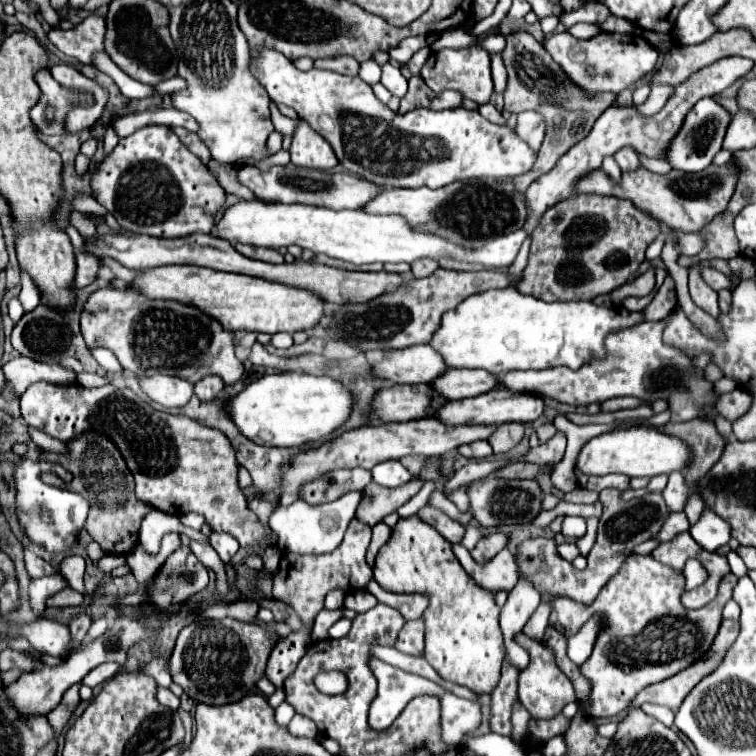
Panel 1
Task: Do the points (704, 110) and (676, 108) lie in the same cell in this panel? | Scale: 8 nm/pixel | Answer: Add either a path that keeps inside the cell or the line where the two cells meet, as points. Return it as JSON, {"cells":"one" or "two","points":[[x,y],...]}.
{"cells":"two","points":[[666,161],[665,152],[668,150],[668,144],[679,133],[688,112],[691,112],[697,101],[700,101],[703,97],[714,98]]}

